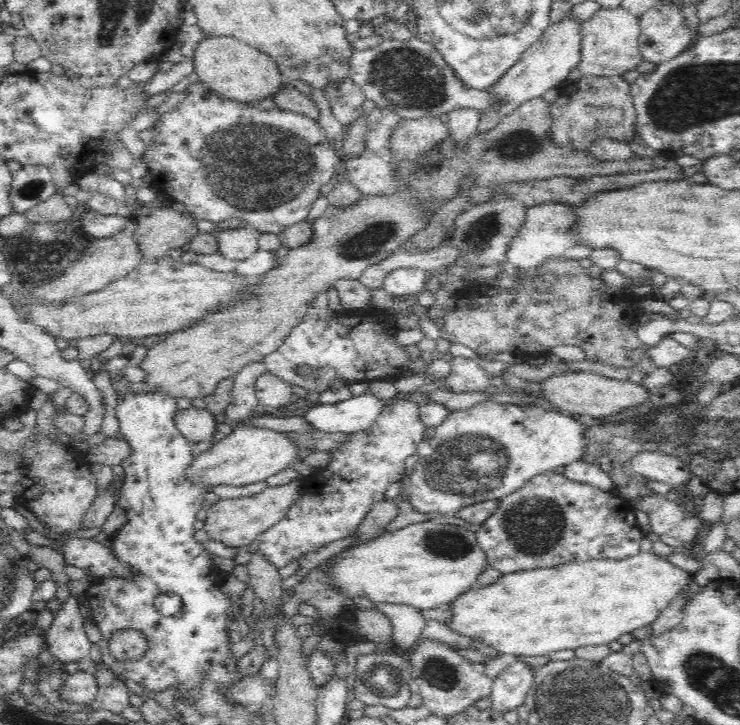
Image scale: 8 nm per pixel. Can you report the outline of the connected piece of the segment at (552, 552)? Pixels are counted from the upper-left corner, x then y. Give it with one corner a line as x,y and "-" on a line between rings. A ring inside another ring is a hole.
543,471
533,476
510,494
503,496
498,507
475,532
478,542
487,554
489,566
504,575
525,570
549,569
570,563
594,559
622,559
640,554
645,533
636,519
636,508
630,499
611,491
602,490
593,484
572,480
564,473

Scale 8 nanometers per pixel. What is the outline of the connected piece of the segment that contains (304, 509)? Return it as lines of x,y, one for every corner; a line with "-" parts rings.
400,400
398,403
383,406
370,428
347,435
340,446
328,452
330,463
326,467
315,469
310,475
305,476
300,482
301,494
294,500
286,516
278,524
260,534
248,550
251,553
254,550
261,550
276,566
284,568
288,564
300,564
302,556
354,534
356,526
364,520
373,504
385,499
384,492
388,486
402,479
405,472
404,462
406,458
416,454
418,444
422,442
423,434
426,434
424,430
424,425
418,421
418,406
414,401

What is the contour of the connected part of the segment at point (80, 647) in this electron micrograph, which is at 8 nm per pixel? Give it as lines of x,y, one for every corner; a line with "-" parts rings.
71,592
66,602
58,610
58,614
46,632
47,651
51,659
59,664
68,664
88,659
91,642
84,629
84,616
80,612
78,594

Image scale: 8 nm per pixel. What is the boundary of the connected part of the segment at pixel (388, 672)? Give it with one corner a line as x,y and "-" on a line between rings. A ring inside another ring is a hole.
397,652
390,654
364,654
356,660
357,679
354,682
354,698
365,702
368,706
383,705
390,709
408,707
411,693
411,667
409,662
401,658

